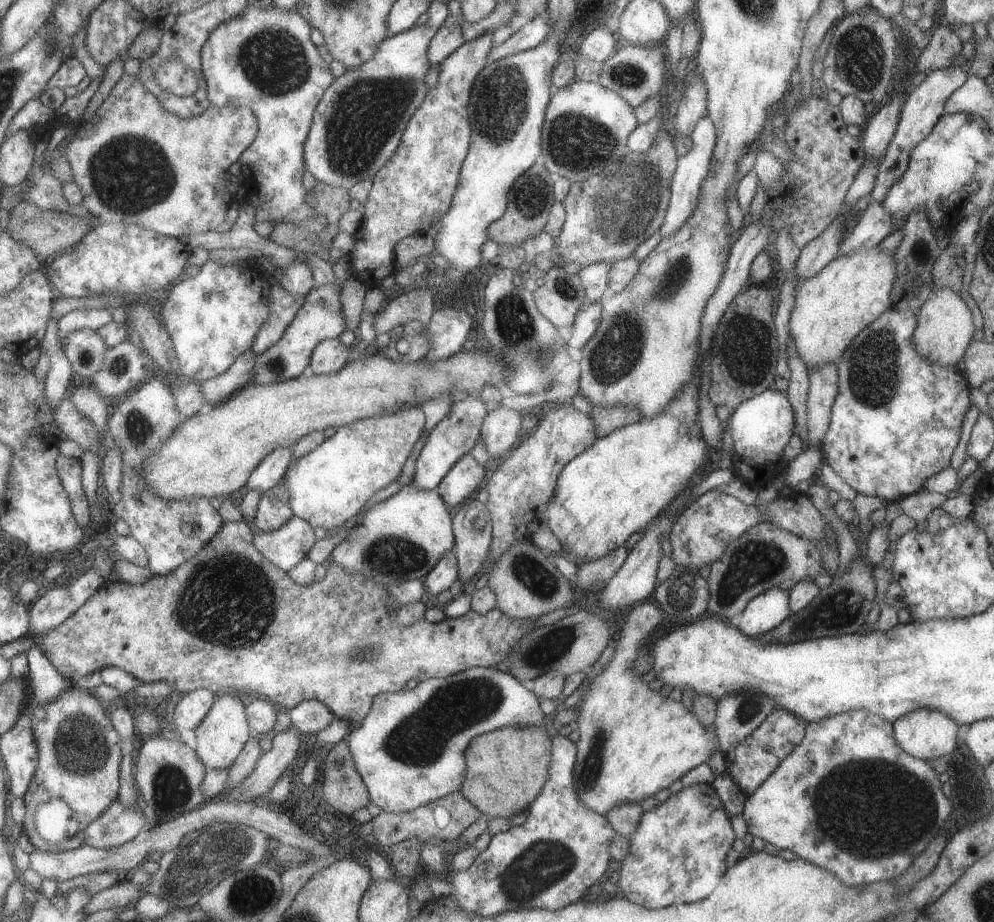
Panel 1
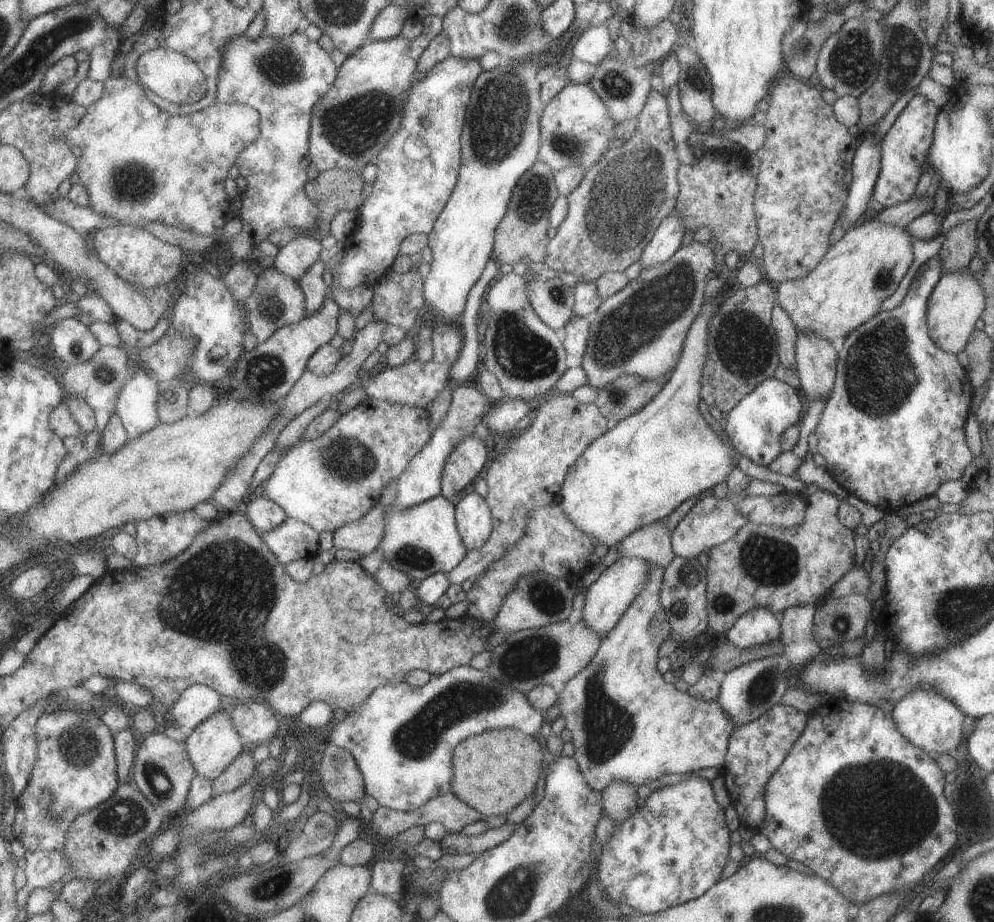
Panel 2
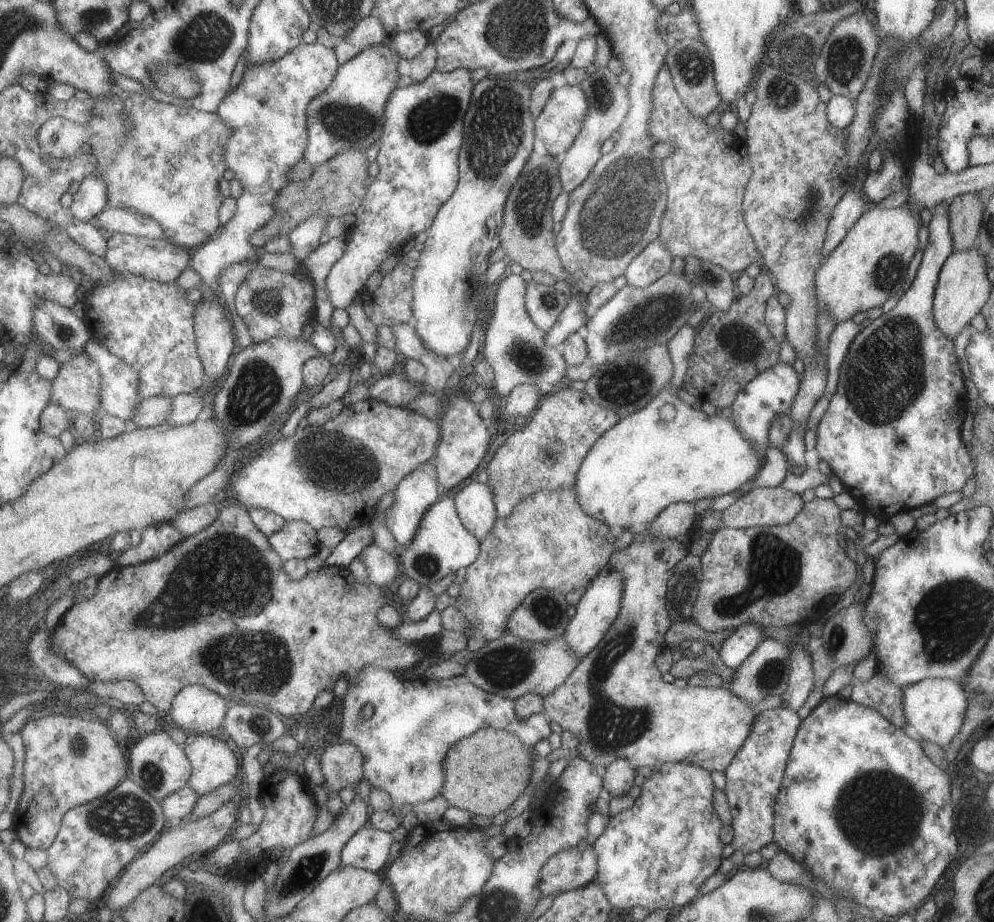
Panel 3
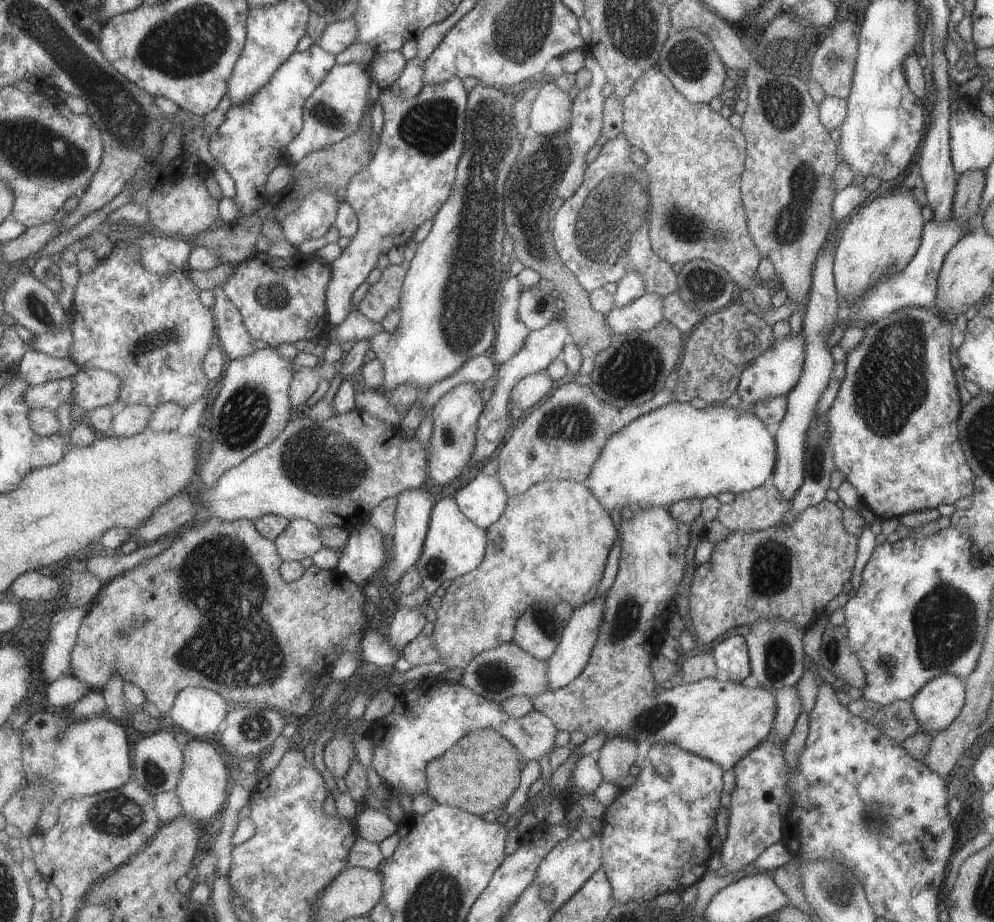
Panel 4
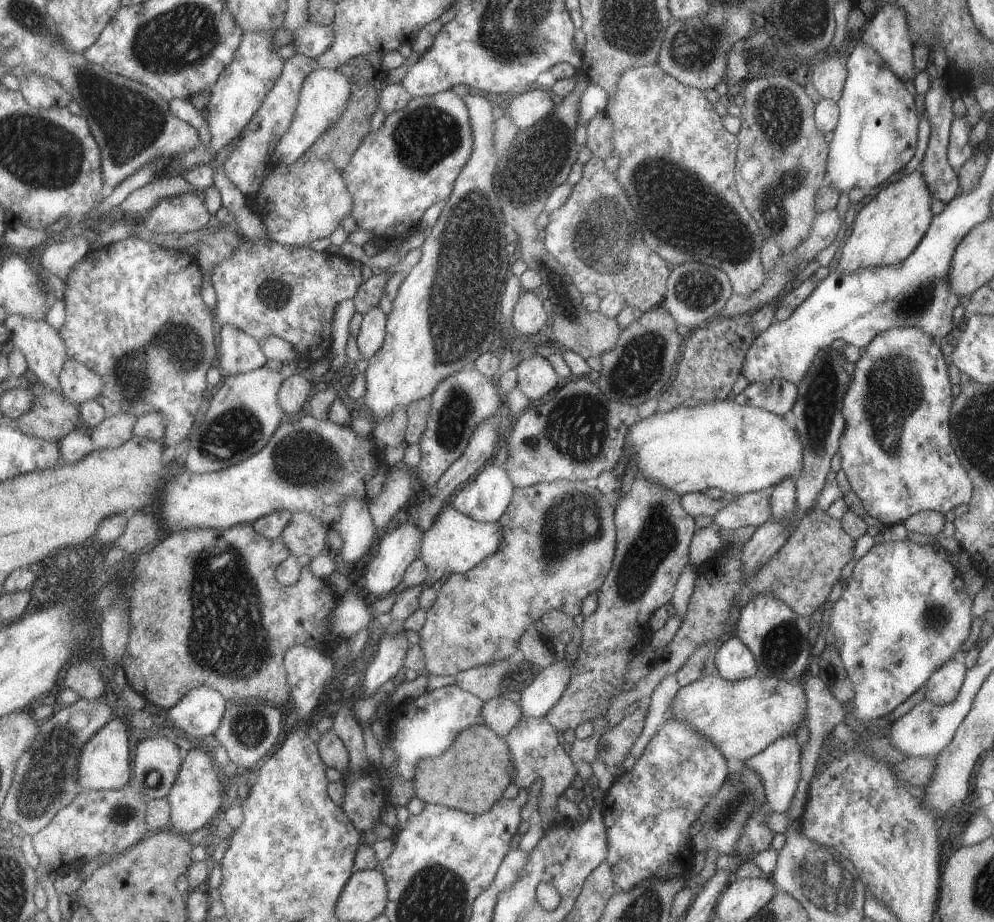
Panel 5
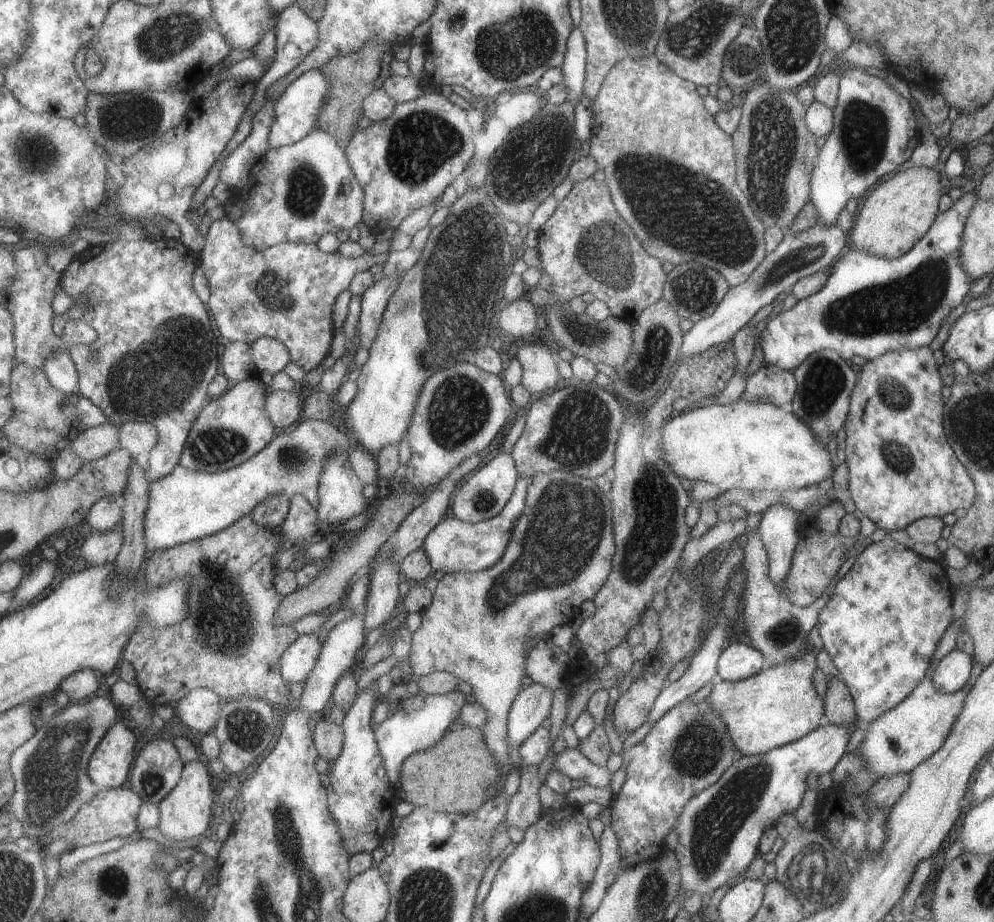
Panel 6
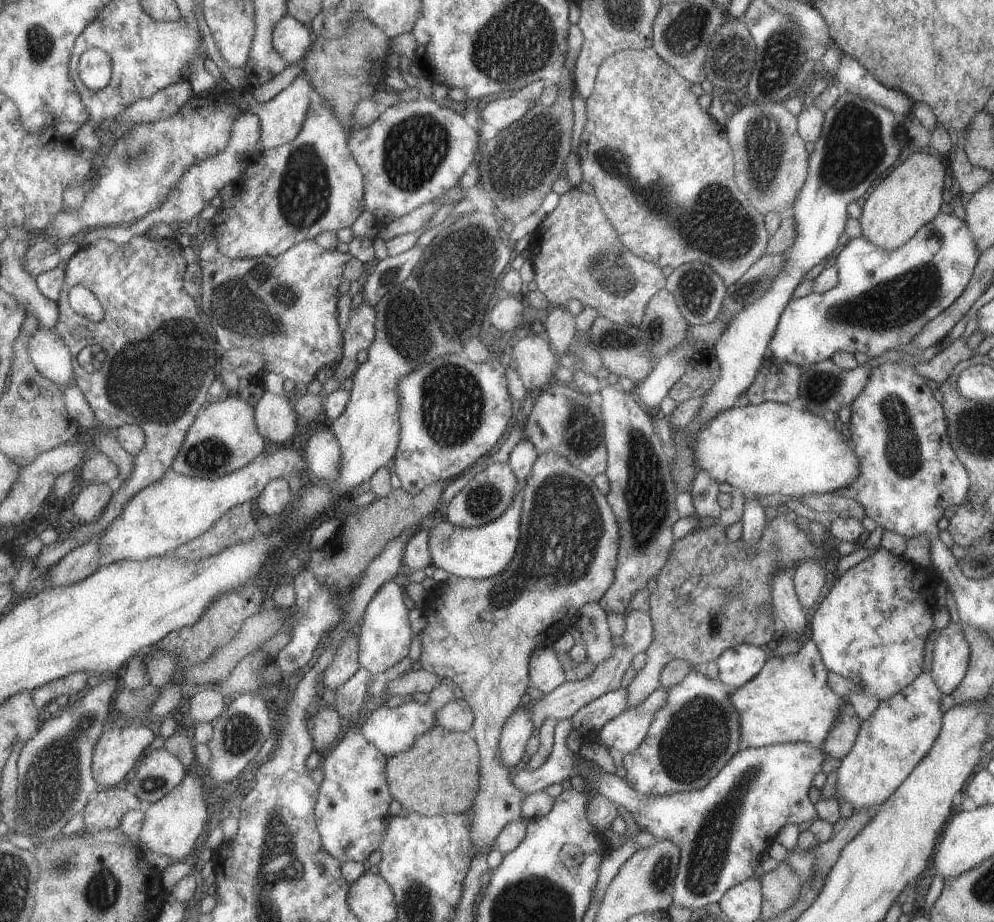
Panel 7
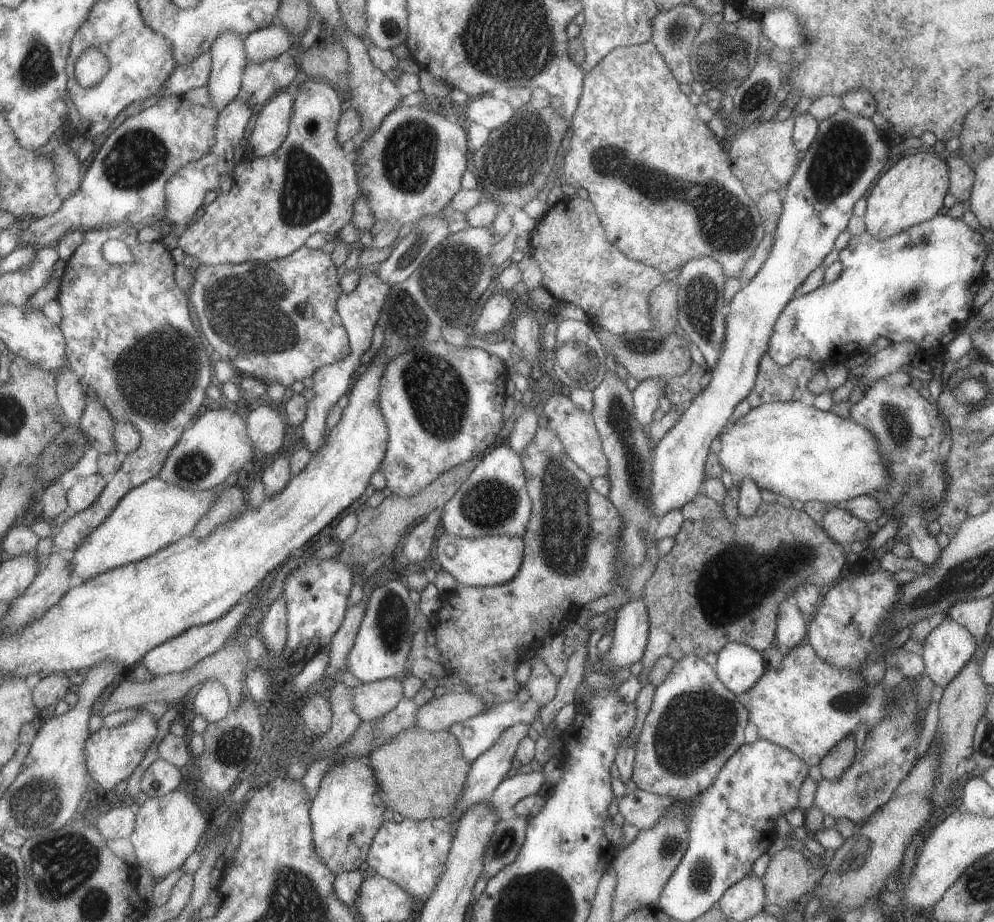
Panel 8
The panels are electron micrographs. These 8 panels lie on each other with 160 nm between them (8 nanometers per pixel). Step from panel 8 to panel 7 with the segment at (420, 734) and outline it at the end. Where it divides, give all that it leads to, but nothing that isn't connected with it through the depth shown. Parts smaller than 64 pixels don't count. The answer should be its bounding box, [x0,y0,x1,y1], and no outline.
[387,726,481,816]

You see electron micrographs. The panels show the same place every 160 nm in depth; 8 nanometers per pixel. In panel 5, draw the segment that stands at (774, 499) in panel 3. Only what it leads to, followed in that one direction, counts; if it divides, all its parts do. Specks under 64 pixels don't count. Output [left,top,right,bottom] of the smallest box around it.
[713,492,771,529]

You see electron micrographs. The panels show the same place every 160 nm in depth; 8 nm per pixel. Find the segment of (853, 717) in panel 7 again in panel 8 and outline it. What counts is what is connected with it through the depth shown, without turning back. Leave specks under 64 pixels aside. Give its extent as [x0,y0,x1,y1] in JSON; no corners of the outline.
[818,734,856,782]

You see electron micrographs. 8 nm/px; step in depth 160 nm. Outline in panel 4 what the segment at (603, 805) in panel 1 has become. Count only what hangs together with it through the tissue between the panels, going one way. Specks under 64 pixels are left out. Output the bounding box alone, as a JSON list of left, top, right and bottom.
[532,506,776,771]

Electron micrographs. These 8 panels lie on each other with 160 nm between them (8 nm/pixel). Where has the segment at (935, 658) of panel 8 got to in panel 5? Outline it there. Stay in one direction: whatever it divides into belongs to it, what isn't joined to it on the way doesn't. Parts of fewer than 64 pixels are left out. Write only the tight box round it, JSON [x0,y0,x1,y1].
[924,659,965,706]

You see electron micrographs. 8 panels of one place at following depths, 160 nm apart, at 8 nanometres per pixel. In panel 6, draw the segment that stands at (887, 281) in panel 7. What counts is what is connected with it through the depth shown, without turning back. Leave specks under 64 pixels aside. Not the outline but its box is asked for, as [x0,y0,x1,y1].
[759,187,978,372]

